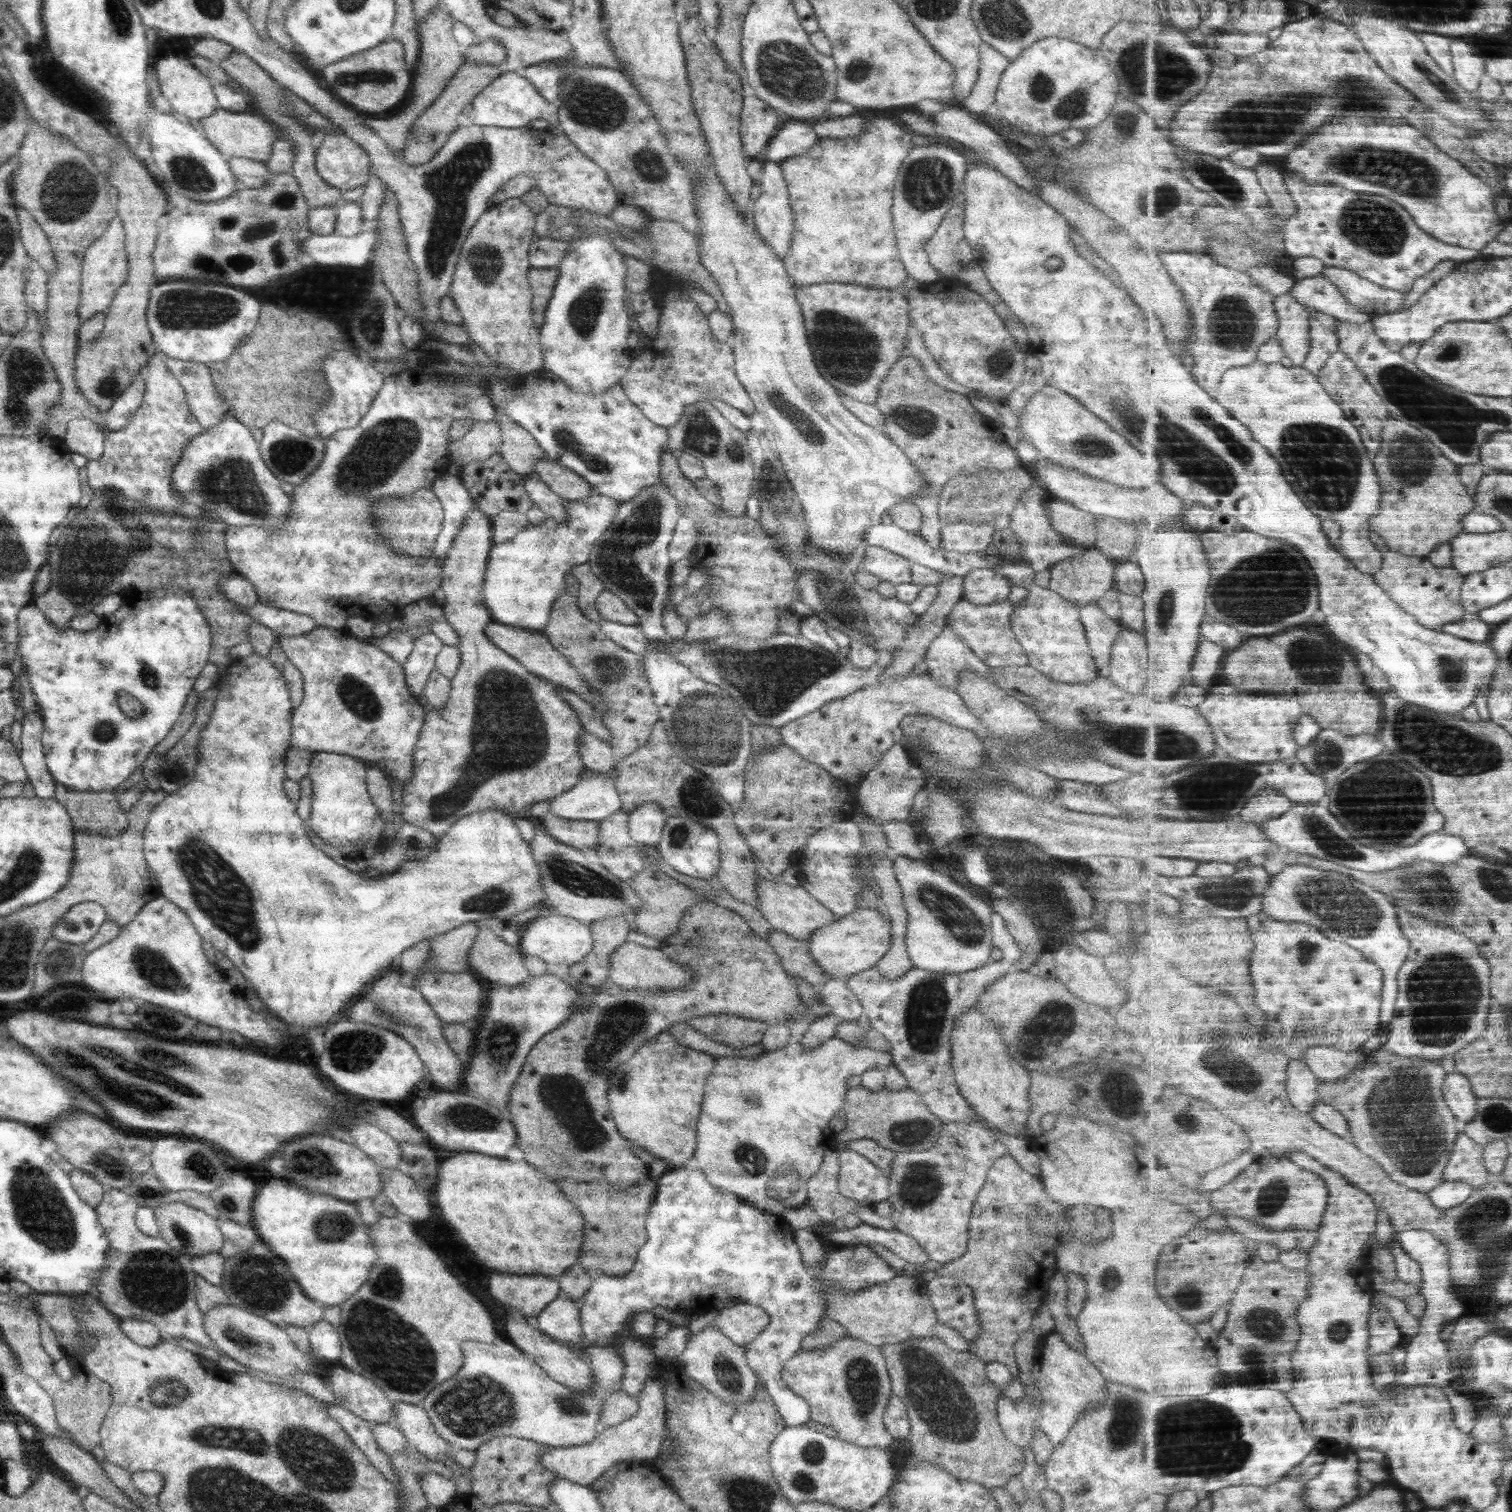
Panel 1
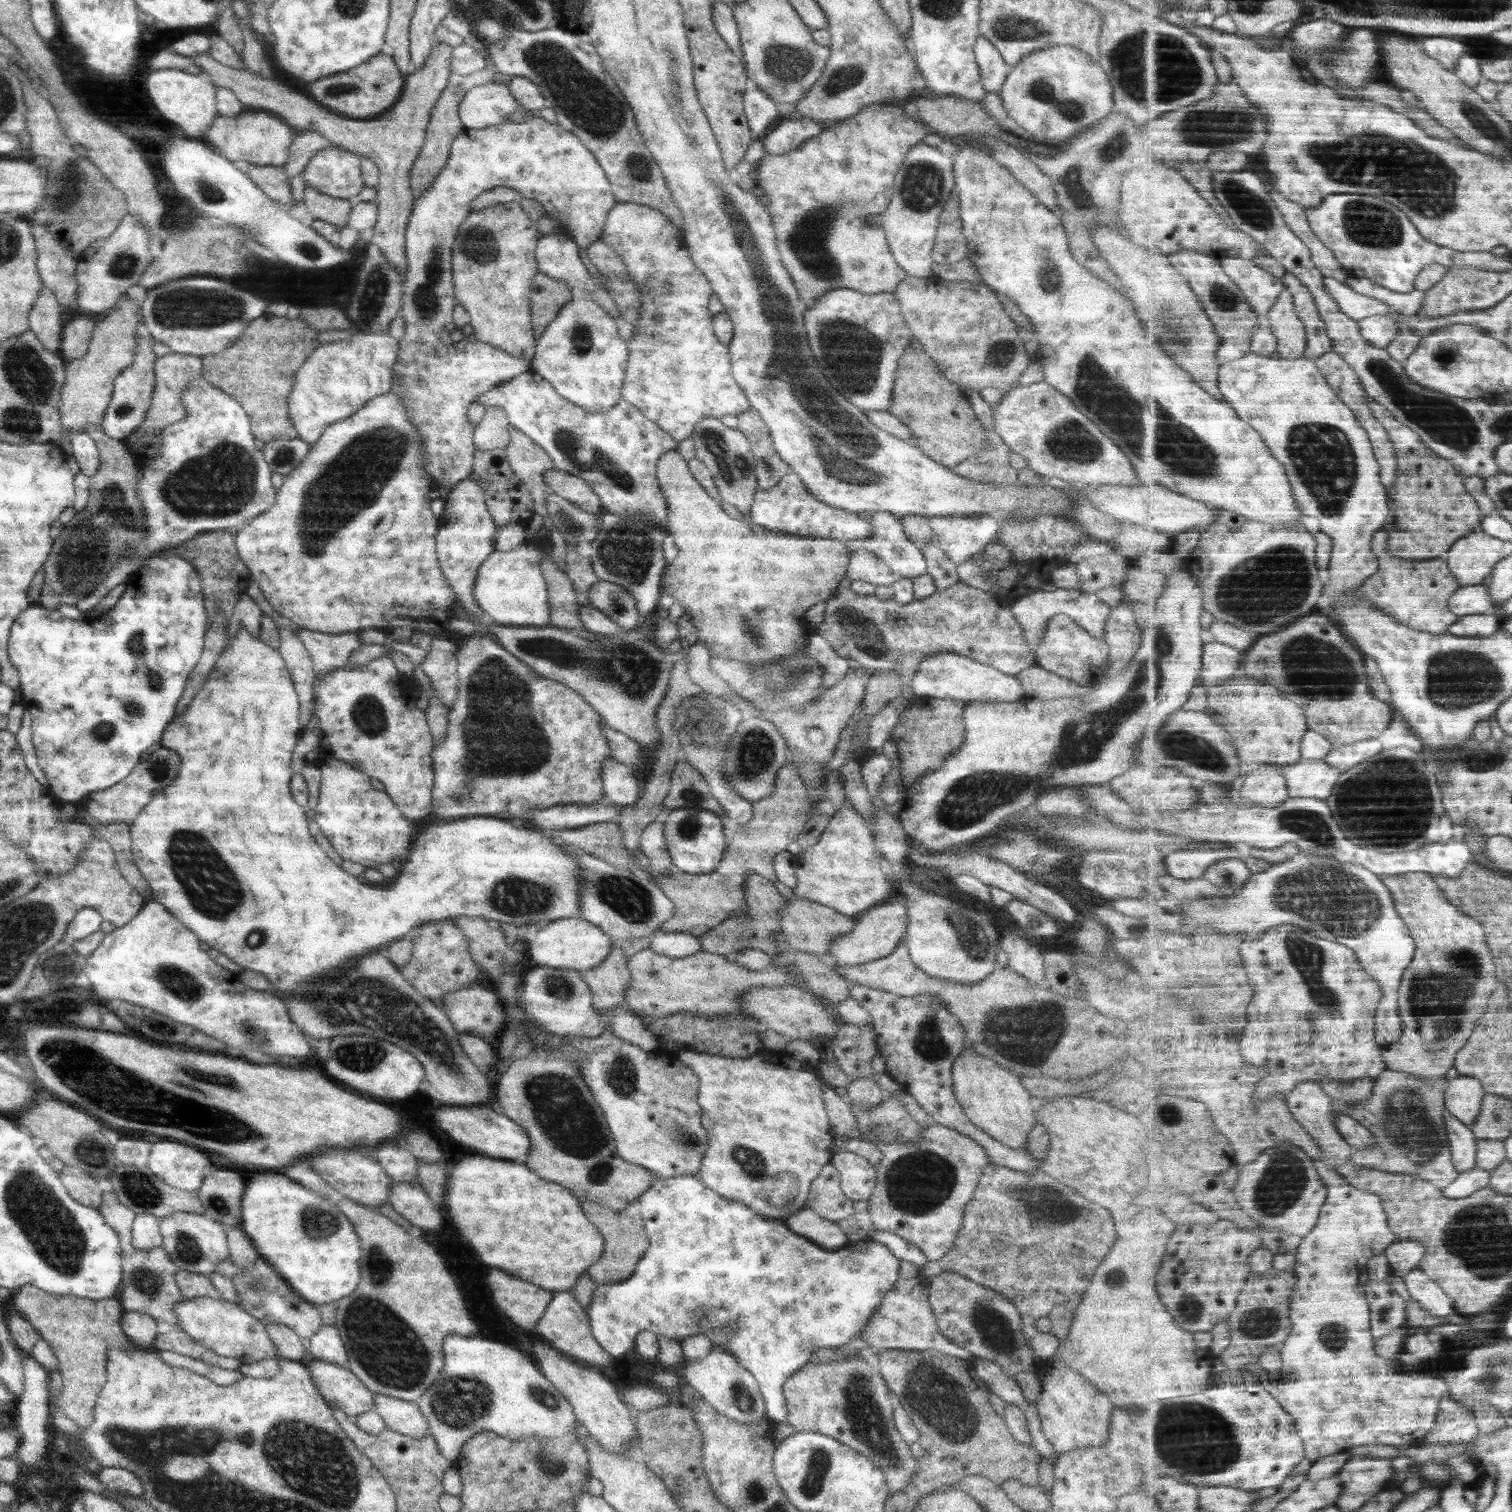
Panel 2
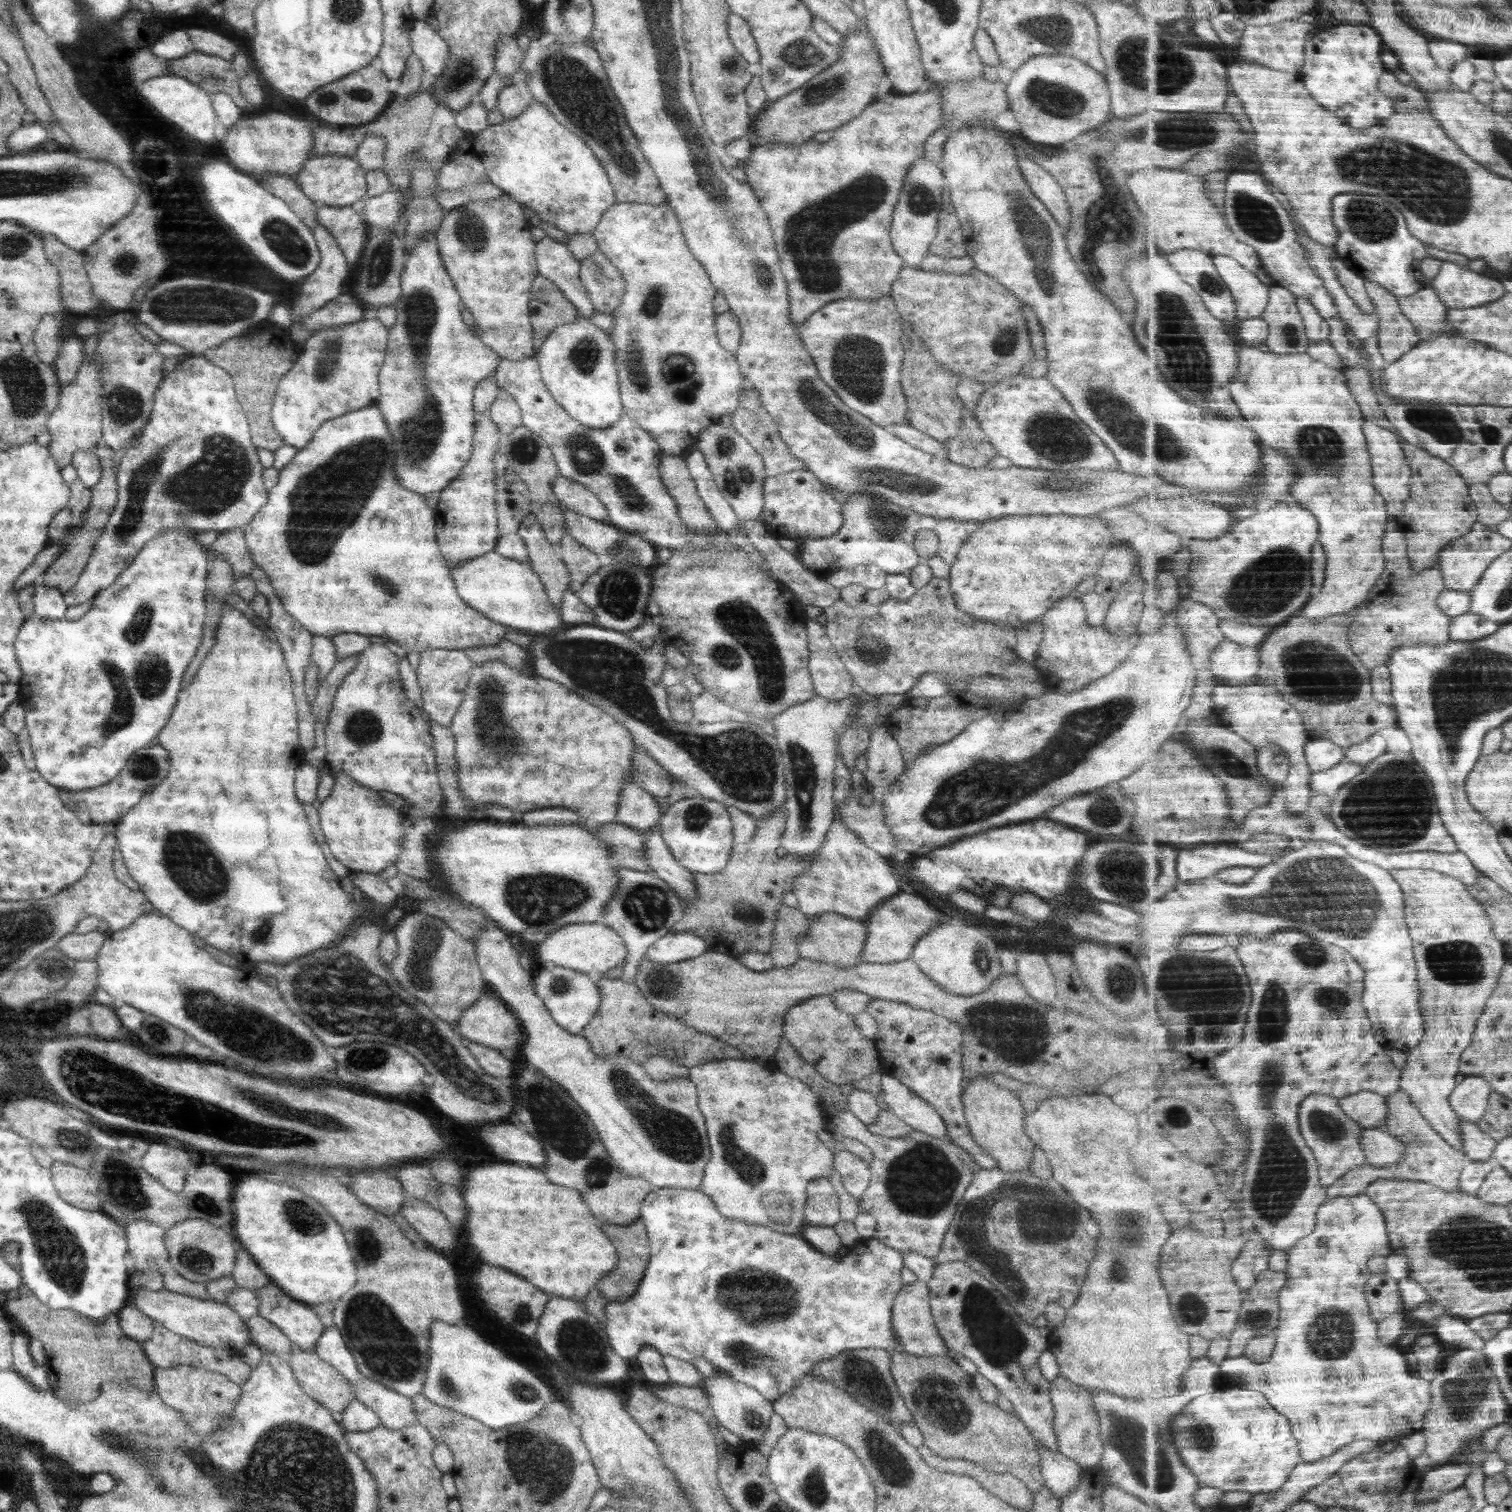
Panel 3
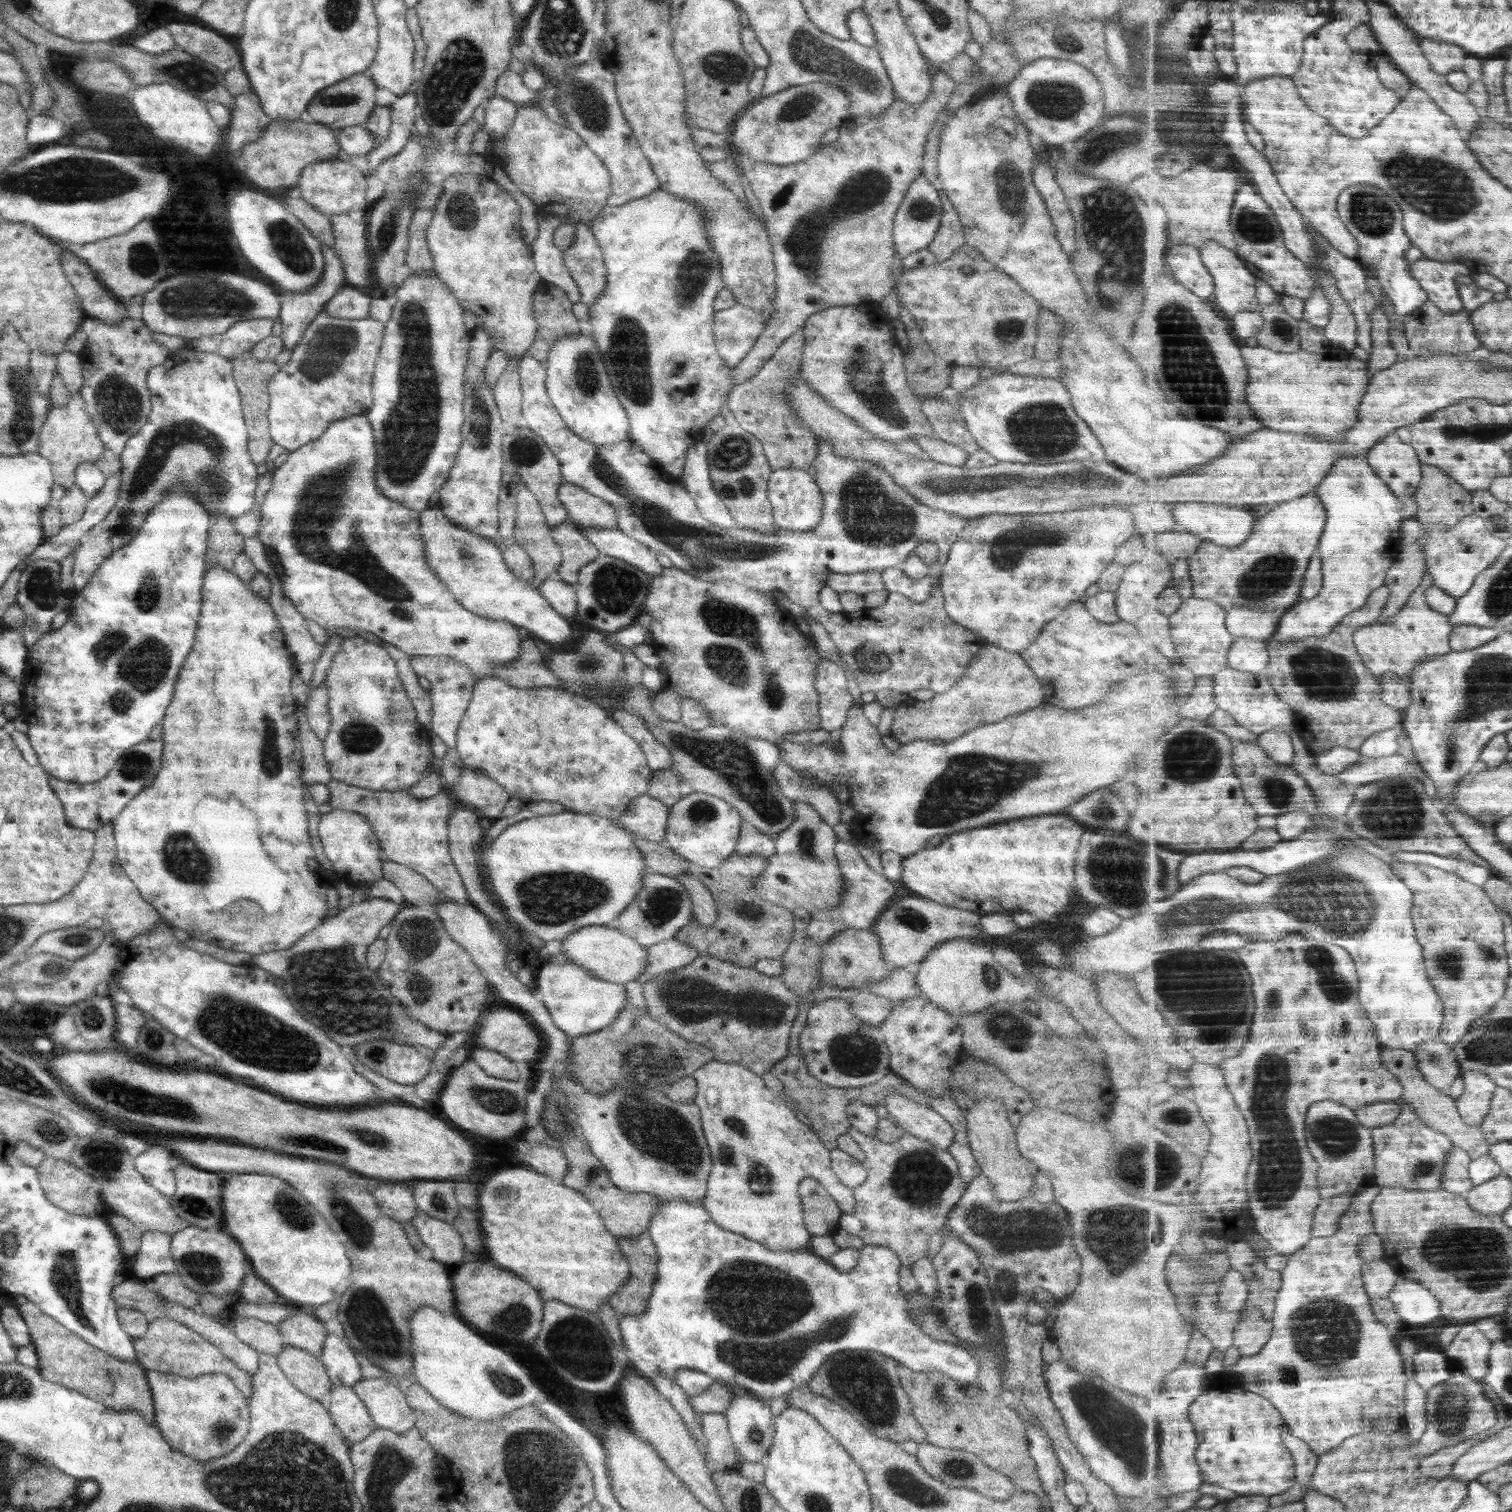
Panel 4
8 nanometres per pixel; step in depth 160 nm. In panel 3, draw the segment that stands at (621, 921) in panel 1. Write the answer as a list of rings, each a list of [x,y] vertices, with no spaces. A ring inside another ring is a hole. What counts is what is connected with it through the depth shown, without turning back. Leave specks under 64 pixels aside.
[[[604,974],[596,984],[599,985],[600,1006],[596,1016],[581,1033],[590,1044],[594,1056],[601,1059],[610,1056],[630,1057],[640,1064],[648,1057],[664,1056],[688,1068],[700,1063],[742,1058],[740,1050],[730,1048],[710,1034],[696,1032],[684,1026],[676,1017],[656,1010],[635,983],[627,983],[623,977],[609,978]]]

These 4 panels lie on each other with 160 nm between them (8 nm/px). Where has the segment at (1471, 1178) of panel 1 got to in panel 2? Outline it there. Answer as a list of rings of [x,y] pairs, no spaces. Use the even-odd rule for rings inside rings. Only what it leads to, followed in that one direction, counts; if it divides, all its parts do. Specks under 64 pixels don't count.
[[[1449,1109],[1445,1110],[1453,1160],[1461,1173],[1474,1170],[1479,1166],[1479,1138],[1472,1127],[1454,1116]]]

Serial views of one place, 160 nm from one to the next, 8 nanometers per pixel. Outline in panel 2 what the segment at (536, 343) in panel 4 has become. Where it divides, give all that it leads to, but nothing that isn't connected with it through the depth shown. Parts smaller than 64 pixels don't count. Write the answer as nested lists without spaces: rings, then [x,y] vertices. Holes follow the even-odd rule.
[[[538,271],[530,291],[531,323],[536,340],[556,318],[559,310],[573,299],[572,289],[565,283]]]

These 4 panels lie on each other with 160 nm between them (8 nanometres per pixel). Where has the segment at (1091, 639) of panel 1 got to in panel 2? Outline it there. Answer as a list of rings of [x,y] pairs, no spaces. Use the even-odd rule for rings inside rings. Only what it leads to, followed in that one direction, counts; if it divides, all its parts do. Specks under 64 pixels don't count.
[[[1057,588],[1054,591],[1032,591],[1032,594],[1016,598],[1009,606],[1009,610],[1014,615],[1016,622],[1021,624],[1024,636],[1029,642],[1029,647],[1033,654],[1034,648],[1038,646],[1038,638],[1042,638],[1047,625],[1056,614],[1068,615],[1076,624],[1079,624],[1090,636],[1103,638],[1105,634],[1105,624],[1111,613],[1111,607],[1101,602],[1094,592],[1082,592],[1078,589]]]

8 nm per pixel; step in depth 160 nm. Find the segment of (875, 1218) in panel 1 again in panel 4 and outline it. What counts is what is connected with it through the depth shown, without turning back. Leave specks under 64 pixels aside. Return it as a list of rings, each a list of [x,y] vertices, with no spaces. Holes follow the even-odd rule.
[[[806,1177],[798,1189],[805,1229],[816,1236],[833,1236],[838,1230],[841,1210],[833,1196],[816,1179]]]

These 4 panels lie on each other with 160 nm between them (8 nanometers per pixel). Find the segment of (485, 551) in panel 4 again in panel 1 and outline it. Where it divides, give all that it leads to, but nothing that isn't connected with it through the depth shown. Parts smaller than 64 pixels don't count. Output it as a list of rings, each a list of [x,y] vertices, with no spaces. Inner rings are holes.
[[[596,492],[580,500],[564,500],[564,504],[567,512],[564,521],[546,517],[539,524],[528,523],[512,540],[494,544],[483,586],[486,609],[493,622],[542,631],[548,624],[552,605],[566,593],[564,577],[575,565],[588,563],[592,550],[619,509],[617,500]]]

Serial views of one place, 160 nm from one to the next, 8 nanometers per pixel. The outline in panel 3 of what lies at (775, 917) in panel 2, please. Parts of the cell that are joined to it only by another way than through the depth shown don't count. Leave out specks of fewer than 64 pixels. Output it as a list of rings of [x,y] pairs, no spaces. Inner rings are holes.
[[[780,905],[772,931],[770,954],[775,967],[791,967],[801,958],[797,949],[797,940],[807,933],[810,921],[798,908]]]

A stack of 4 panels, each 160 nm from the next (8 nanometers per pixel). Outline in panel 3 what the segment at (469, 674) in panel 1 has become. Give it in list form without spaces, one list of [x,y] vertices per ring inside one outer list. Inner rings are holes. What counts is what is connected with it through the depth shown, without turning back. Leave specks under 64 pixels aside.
[[[488,411],[486,414],[478,413],[484,416],[484,420],[475,421],[471,457],[458,476],[441,491],[440,501],[434,509],[439,519],[436,540],[447,565],[456,565],[495,551],[500,536],[495,509],[496,473],[493,458],[498,450],[502,450],[506,434],[499,431],[497,424],[488,416]],[[489,660],[484,666],[472,668],[468,686],[464,689],[464,698],[449,728],[455,740],[455,759],[461,794],[472,804],[472,809],[484,809],[486,804],[500,804],[500,807],[508,808],[513,812],[532,812],[538,808],[564,807],[576,812],[576,815],[580,815],[593,826],[614,822],[618,806],[620,806],[620,793],[628,783],[633,782],[631,758],[638,748],[635,747],[632,735],[613,716],[562,684],[541,678],[539,675],[528,676],[528,674],[516,672],[514,668],[508,668],[508,664],[502,664],[502,662],[503,660]]]

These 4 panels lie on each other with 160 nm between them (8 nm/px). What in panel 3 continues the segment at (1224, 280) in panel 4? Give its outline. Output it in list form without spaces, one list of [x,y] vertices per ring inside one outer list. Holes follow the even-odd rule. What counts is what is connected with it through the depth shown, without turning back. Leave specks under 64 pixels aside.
[[[1225,254],[1213,255],[1220,274],[1236,297],[1240,321],[1262,317],[1271,299],[1271,287],[1262,283],[1249,268],[1236,257]]]

